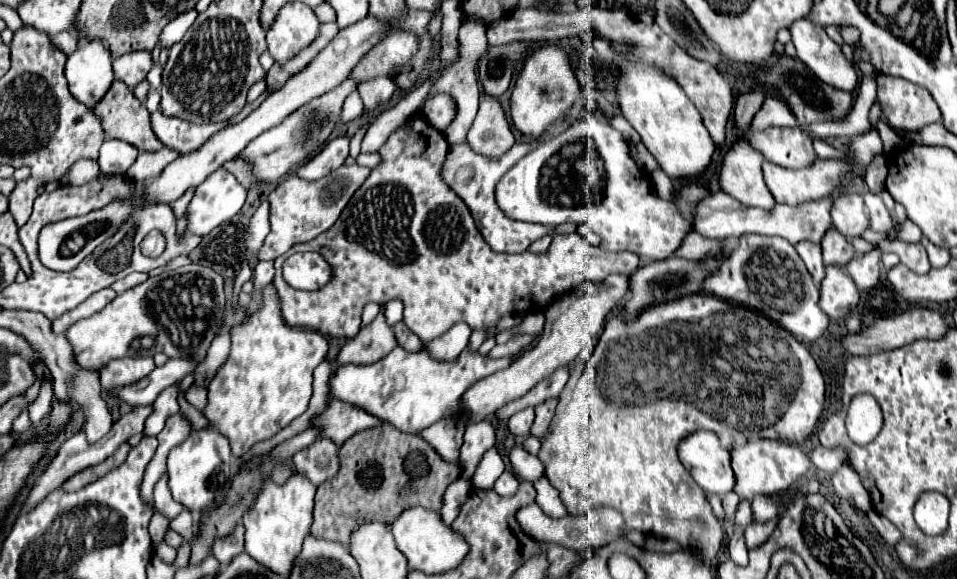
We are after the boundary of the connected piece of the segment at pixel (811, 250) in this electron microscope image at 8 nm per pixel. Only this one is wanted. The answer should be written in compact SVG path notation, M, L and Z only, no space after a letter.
M797 243L795 249L797 249L799 257L803 259L807 271L811 273L813 283L819 287L819 283L825 277L825 267L823 267L823 261L821 261L821 245L817 245L817 243Z

